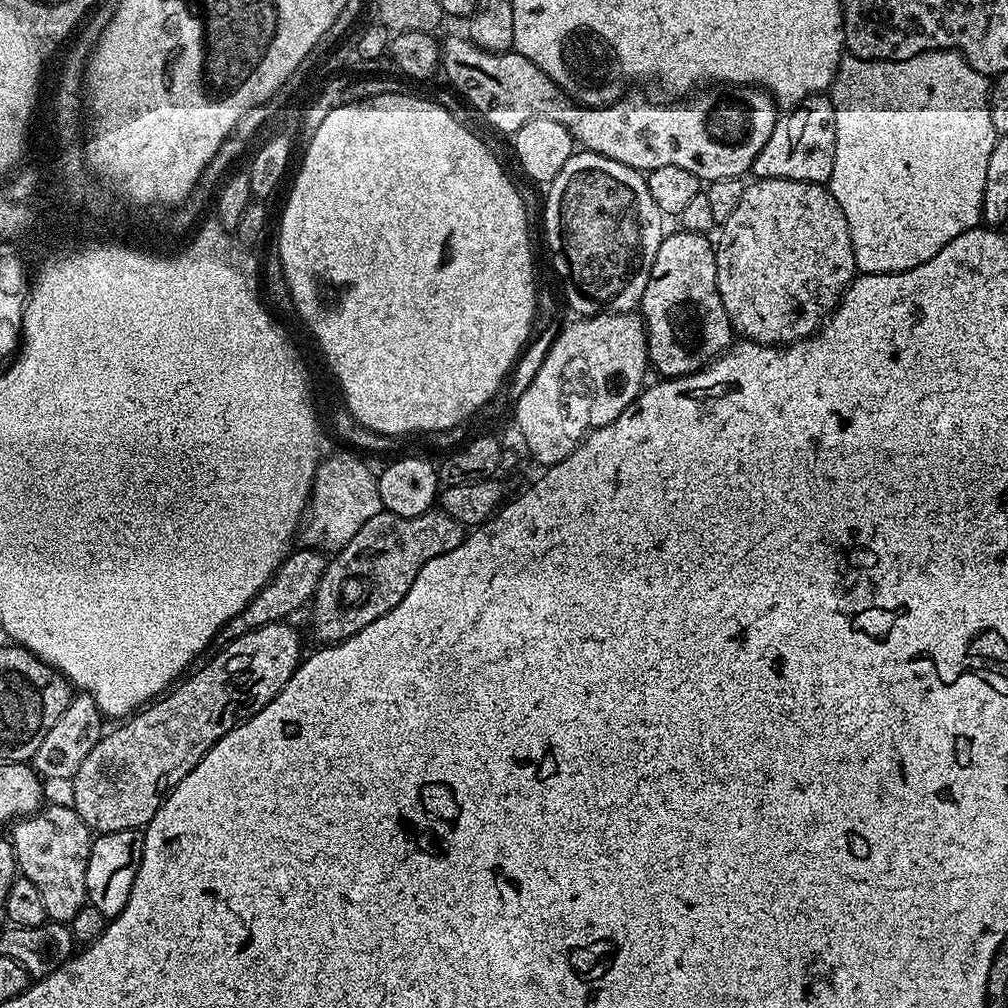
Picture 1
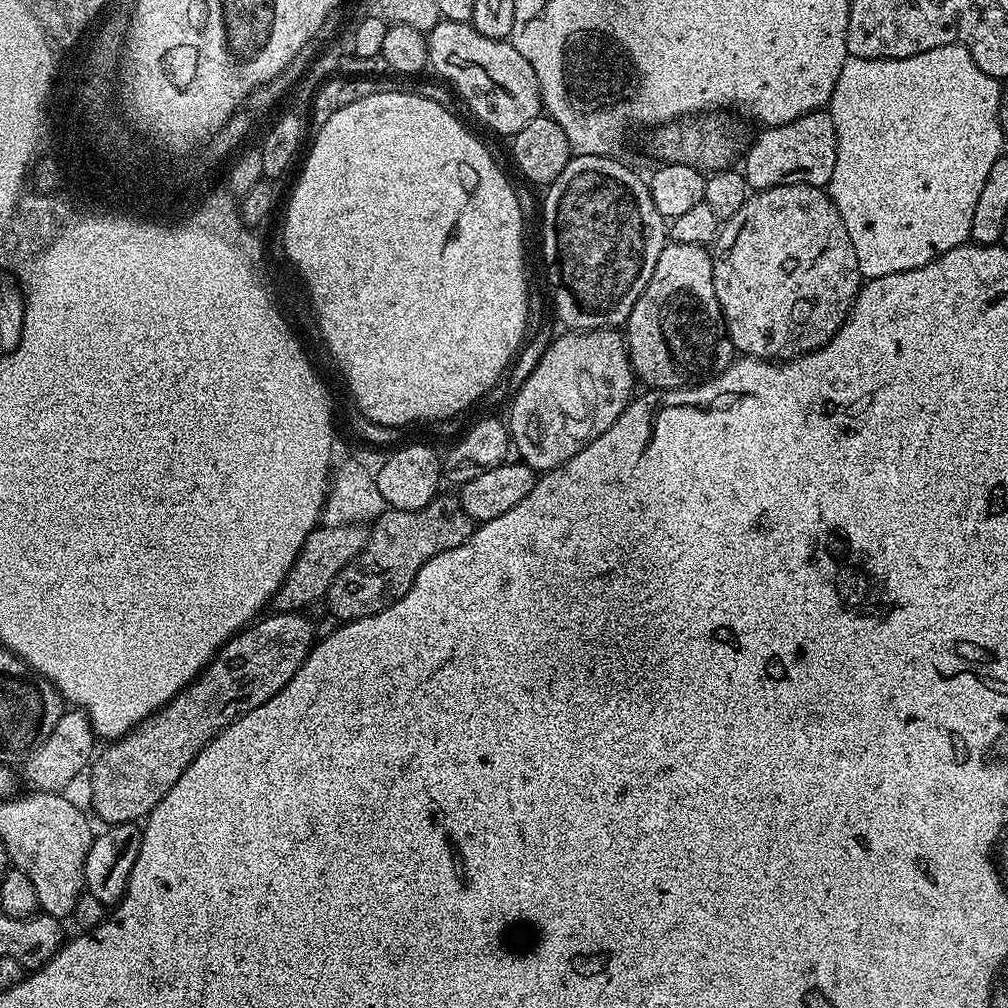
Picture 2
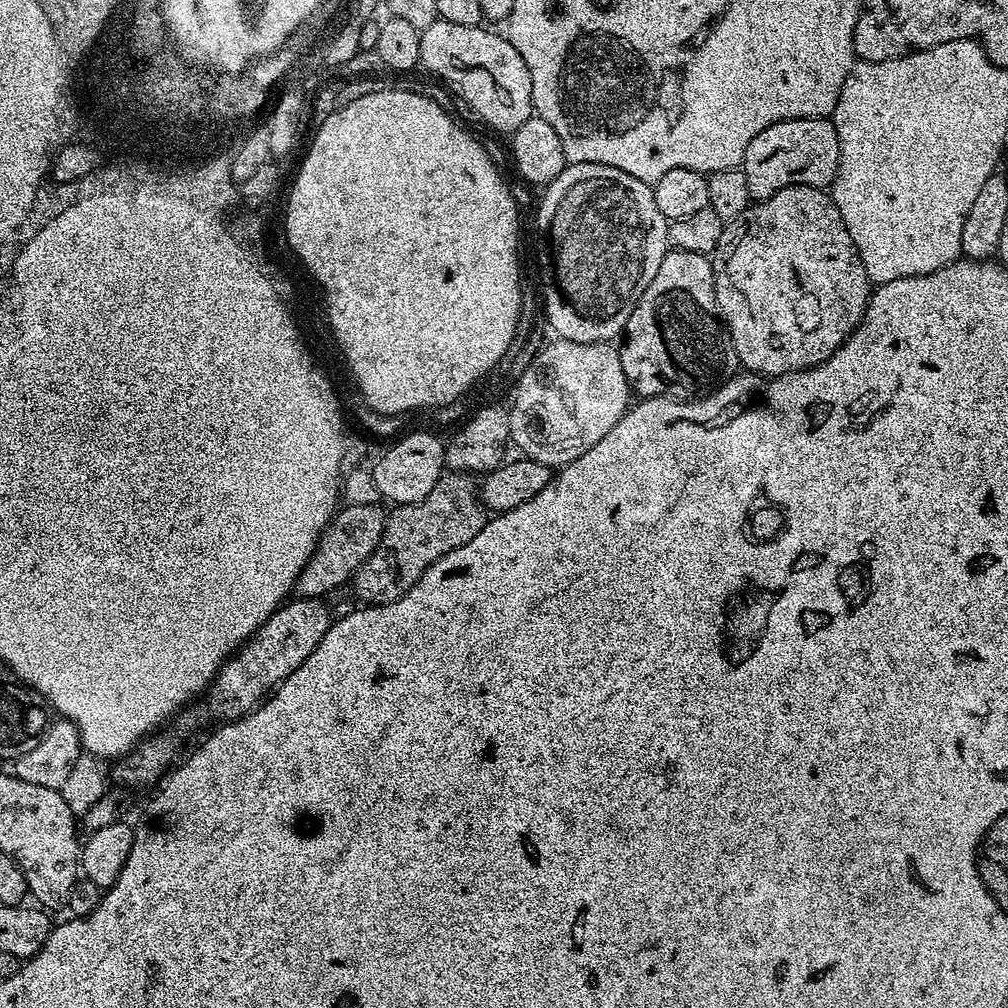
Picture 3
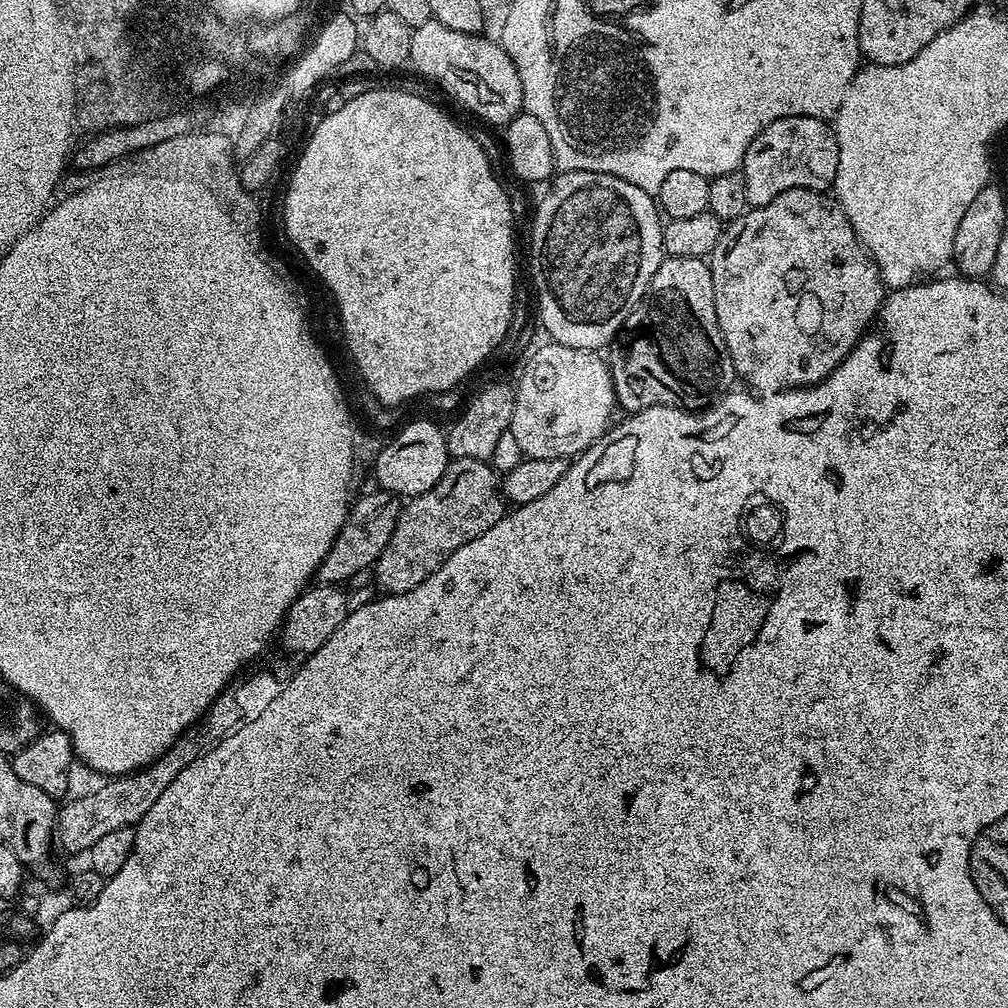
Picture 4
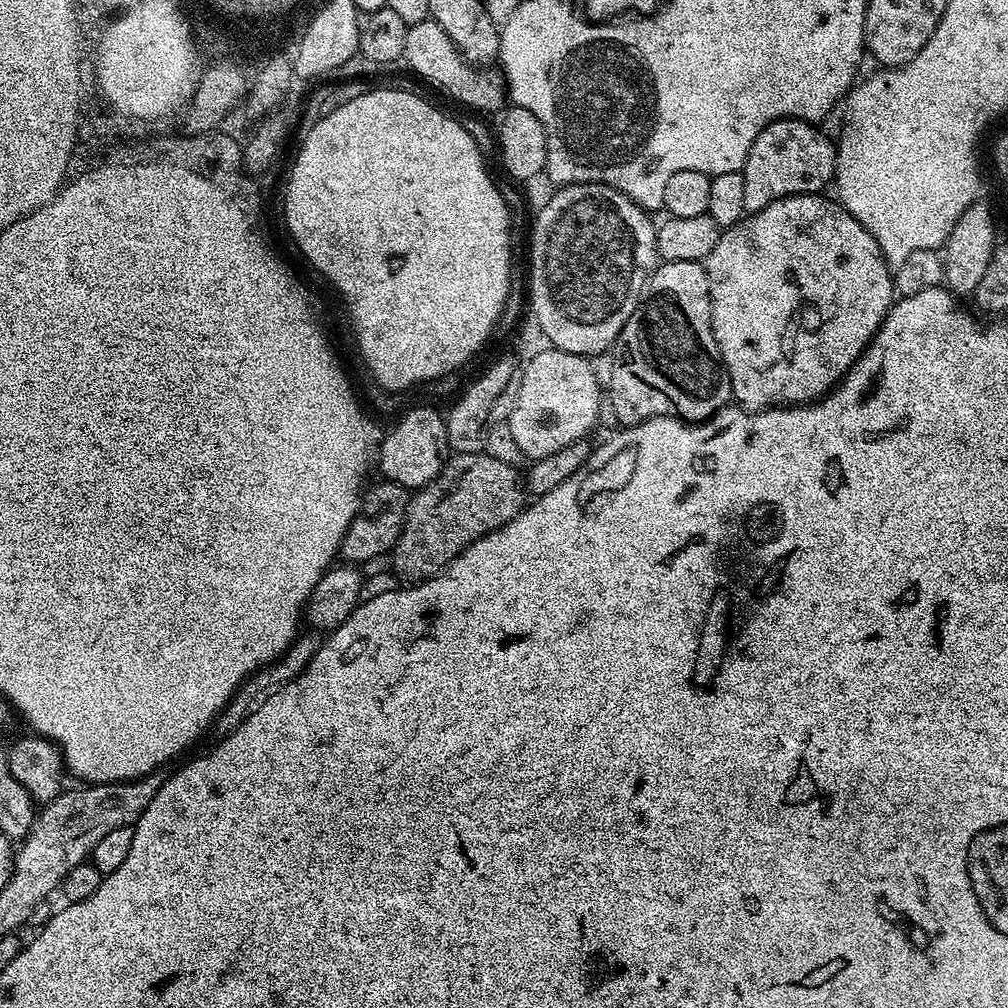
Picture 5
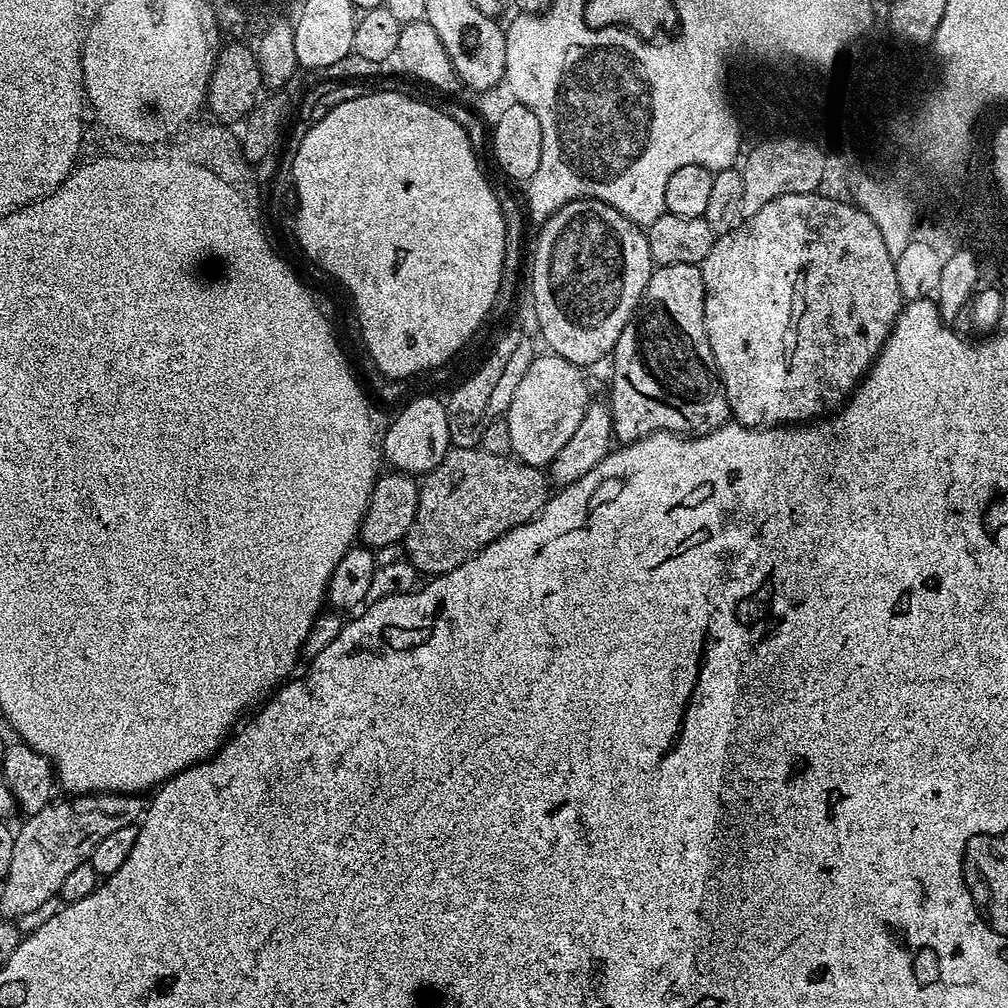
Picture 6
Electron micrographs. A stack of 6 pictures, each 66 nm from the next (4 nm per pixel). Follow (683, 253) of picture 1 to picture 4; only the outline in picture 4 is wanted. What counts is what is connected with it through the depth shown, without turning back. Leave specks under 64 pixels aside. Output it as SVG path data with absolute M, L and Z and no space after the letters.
M670 256L665 258L658 266L654 278L649 282L648 289L644 291L644 298L638 302L638 306L626 318L624 327L620 329L610 351L612 356L607 357L608 368L612 372L612 385L616 391L616 402L625 413L631 414L641 412L650 406L665 404L675 408L686 408L689 410L703 410L716 403L721 396L725 395L737 383L738 377L734 370L734 362L726 350L726 342L722 338L722 330L718 326L718 314L714 306L714 282L712 281L712 270L709 261L704 258L678 258Z

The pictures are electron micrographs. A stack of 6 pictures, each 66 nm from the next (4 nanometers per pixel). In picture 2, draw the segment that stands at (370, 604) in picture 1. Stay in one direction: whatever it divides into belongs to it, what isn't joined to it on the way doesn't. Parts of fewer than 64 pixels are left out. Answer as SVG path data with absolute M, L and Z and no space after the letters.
M437 495L435 500L430 501L422 510L398 510L388 508L379 517L371 521L368 542L363 550L356 555L352 563L347 564L334 578L326 597L326 605L337 616L337 621L347 622L366 618L370 614L378 614L386 610L394 602L398 602L410 590L414 578L418 578L418 570L430 562L438 554L446 550L454 550L454 546L462 546L466 538L470 538L474 527L474 521L462 510L459 499L455 495Z

